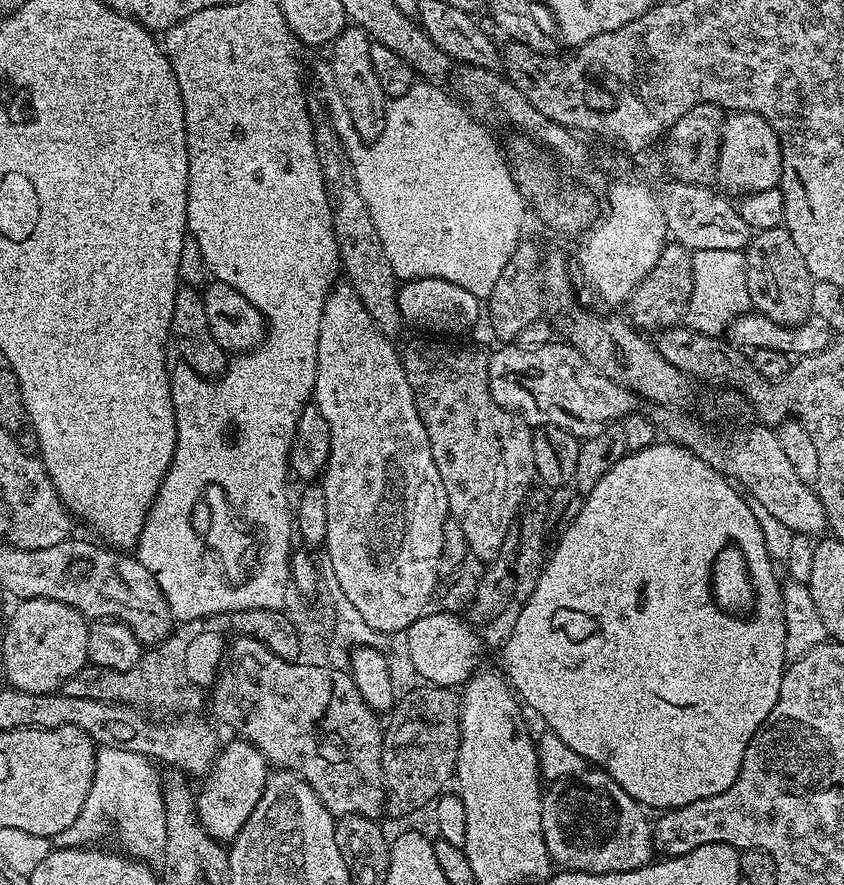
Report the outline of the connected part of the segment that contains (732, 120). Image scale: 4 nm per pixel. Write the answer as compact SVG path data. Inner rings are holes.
M733 111L724 121L716 175L719 183L739 194L777 187L782 170L782 150L772 127L758 114Z

